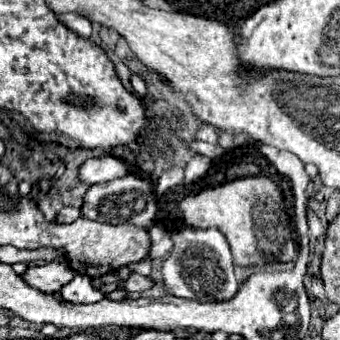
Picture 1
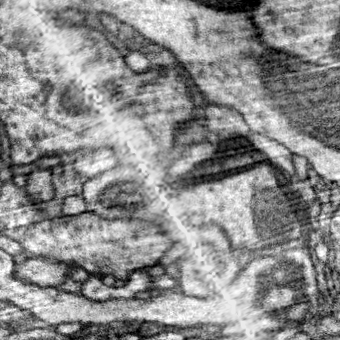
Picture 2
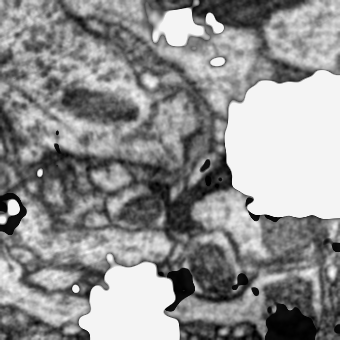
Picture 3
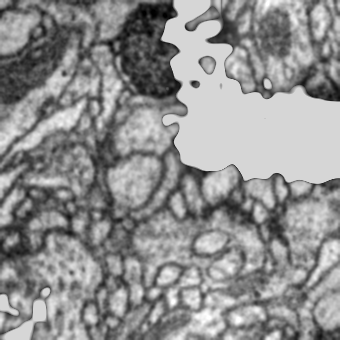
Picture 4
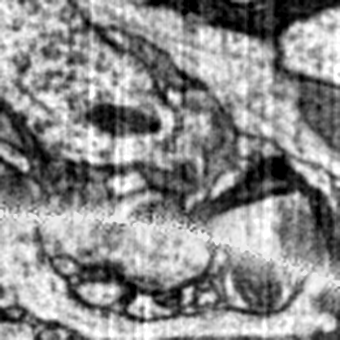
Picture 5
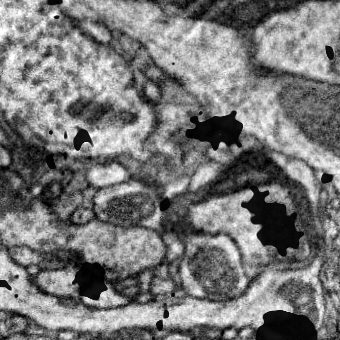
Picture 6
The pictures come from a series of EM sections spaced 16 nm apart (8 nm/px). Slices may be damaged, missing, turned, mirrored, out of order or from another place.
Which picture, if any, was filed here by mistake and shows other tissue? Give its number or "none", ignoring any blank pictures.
4

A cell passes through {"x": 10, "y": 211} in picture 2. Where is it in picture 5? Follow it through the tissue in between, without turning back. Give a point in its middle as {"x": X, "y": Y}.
{"x": 153, "y": 264}

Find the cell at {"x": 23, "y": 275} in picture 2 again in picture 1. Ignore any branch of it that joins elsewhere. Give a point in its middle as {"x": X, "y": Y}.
{"x": 48, "y": 279}

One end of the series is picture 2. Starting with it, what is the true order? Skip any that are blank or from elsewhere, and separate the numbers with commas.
2, 3, 5, 6, 1

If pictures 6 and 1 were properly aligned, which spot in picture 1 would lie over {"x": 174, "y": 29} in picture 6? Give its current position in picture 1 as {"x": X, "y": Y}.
{"x": 157, "y": 21}

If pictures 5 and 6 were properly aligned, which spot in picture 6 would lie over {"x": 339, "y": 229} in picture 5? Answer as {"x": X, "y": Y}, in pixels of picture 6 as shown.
{"x": 318, "y": 221}

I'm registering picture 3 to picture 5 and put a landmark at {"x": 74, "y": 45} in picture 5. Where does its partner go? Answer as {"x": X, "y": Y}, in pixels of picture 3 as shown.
{"x": 55, "y": 38}

